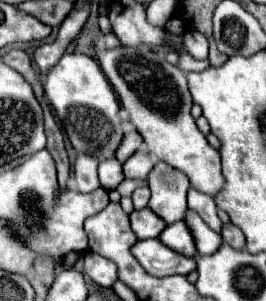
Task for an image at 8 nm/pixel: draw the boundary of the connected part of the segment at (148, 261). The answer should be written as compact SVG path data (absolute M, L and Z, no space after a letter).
M140 240L132 246L132 256L140 262L140 266L158 278L188 274L194 270L194 258L186 258L182 254L174 254L174 250L162 246L160 240Z

